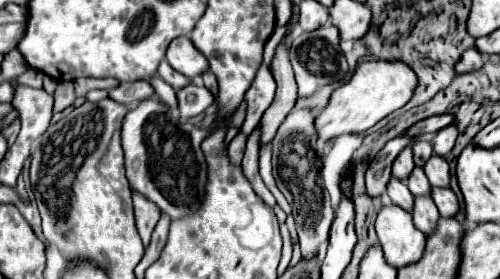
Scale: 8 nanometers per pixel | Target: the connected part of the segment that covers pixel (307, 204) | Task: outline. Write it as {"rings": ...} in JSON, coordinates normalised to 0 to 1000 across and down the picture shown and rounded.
{"rings":[[[586,391],[574,427],[562,441],[554,484],[546,491],[546,634],[558,685],[570,699],[586,742],[586,778],[594,799],[602,928],[638,914],[650,864],[658,857],[658,821],[666,799],[662,706],[646,663],[642,634],[642,570],[634,556],[634,484],[630,484],[630,419],[626,391]]]}

